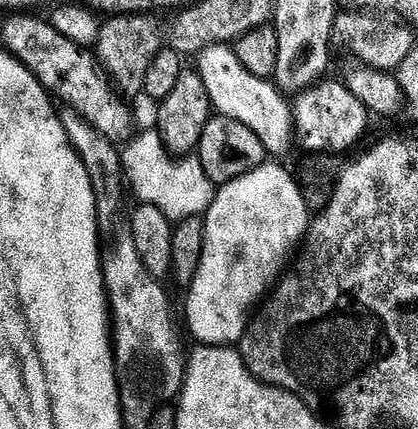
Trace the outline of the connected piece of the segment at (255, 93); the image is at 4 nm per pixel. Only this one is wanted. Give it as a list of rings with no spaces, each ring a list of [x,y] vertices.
[[[227,44],[205,47],[197,53],[195,70],[202,79],[209,95],[211,108],[223,118],[227,118],[251,130],[272,157],[286,154],[294,145],[296,131],[292,107],[278,87],[269,79],[262,79],[244,68],[234,50]]]

